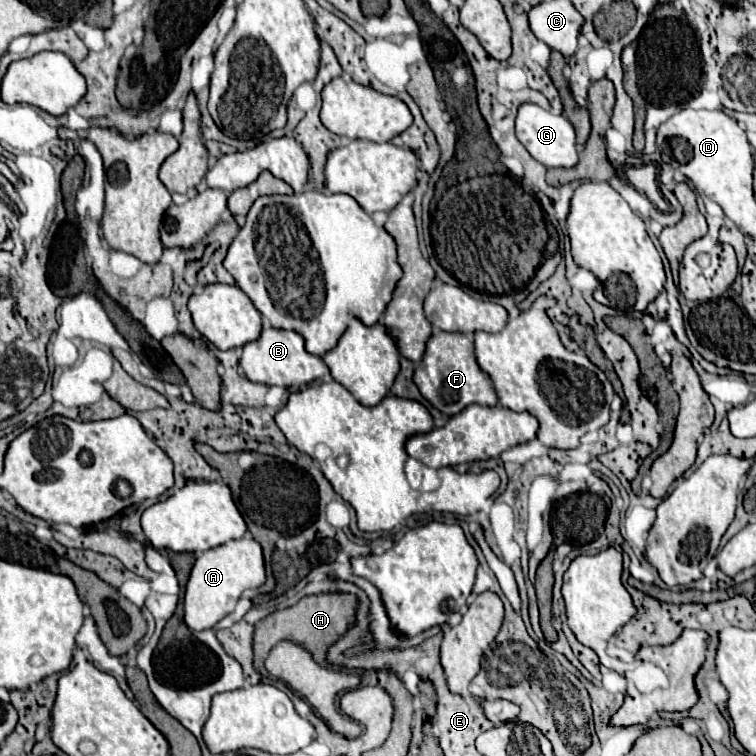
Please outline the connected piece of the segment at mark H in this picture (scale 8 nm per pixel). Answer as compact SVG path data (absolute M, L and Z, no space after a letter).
M332 591L332 593L318 593L318 595L302 597L296 605L270 613L266 619L262 619L254 625L254 669L258 673L262 673L264 677L268 675L264 671L264 659L268 657L270 649L282 639L292 639L292 641L312 649L316 661L320 665L328 665L326 653L328 653L330 645L342 637L342 631L348 631L352 627L352 623L356 623L356 607L358 607L356 595Z

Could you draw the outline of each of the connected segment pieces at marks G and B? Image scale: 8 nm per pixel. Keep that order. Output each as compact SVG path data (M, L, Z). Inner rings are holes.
M524 103L518 109L516 137L528 149L528 153L544 167L574 167L578 163L574 127L570 125L570 121L564 115L552 115L550 111L542 109L534 103Z
M264 327L256 341L250 341L242 347L240 367L250 381L288 389L306 387L314 379L322 379L324 375L328 375L328 367L324 365L324 361L304 349L302 335L298 335L296 331L284 331L274 327Z

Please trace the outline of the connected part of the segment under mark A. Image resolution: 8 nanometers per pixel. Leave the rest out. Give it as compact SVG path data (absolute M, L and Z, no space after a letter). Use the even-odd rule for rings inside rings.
M252 537L228 541L198 555L184 595L184 621L188 629L212 629L226 617L246 589L258 589L264 583L264 557L262 547Z

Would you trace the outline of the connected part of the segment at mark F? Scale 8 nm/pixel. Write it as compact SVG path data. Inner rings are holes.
M434 331L426 343L426 353L420 365L414 371L414 383L418 385L424 399L428 399L438 411L452 417L460 413L464 407L478 403L478 405L496 405L498 397L486 373L476 363L474 357L474 343L464 333L446 333Z

